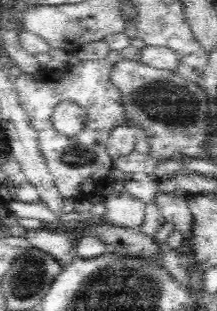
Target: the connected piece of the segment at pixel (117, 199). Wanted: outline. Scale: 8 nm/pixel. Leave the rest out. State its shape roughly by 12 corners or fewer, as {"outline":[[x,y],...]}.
{"outline":[[126,190],[105,197],[103,222],[140,230],[145,207]]}

